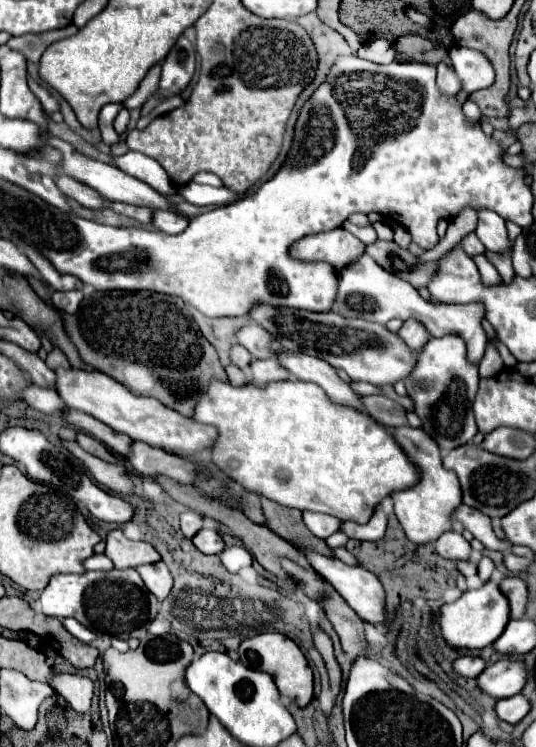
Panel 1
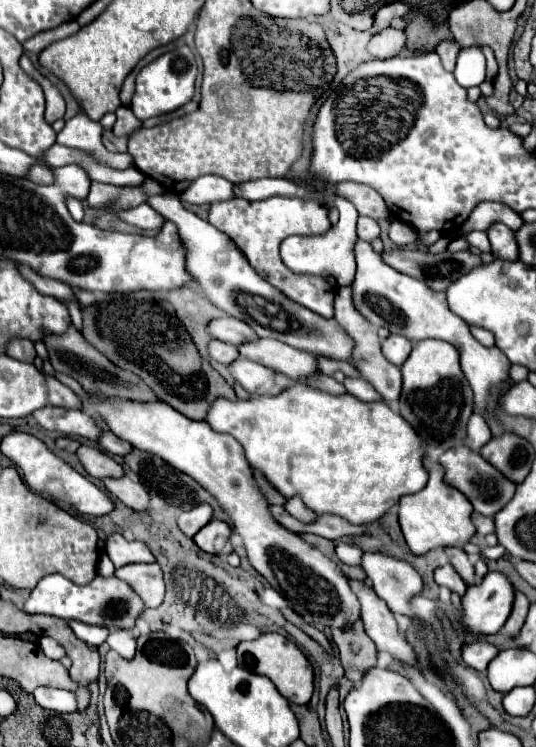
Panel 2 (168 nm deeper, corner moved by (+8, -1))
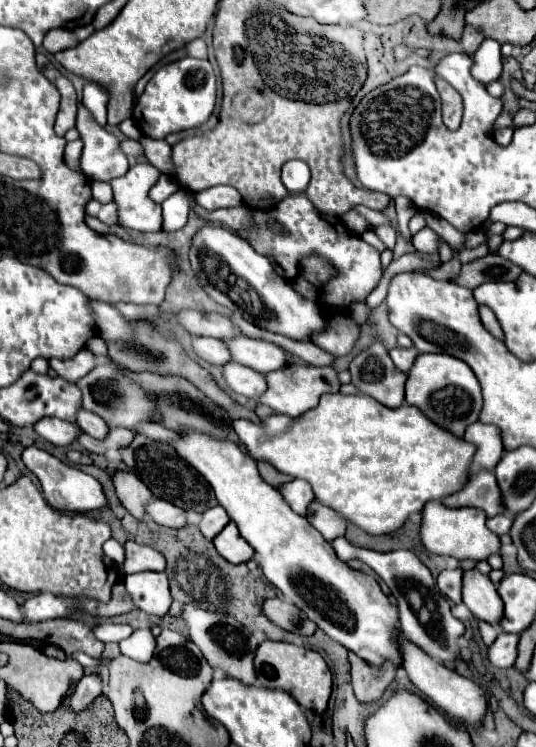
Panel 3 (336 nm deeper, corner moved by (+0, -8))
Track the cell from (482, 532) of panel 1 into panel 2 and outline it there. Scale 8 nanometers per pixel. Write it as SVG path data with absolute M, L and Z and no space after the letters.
M473 512L473 522L475 522L475 526L477 526L477 534L479 534L479 536L485 536L485 534L489 534L489 532L495 530L493 518L487 518L487 516L479 514L479 512Z

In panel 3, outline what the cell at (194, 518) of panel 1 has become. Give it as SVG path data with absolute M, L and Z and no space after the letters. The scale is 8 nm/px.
M215 505L211 509L207 509L203 515L201 515L201 521L199 521L199 531L203 533L203 537L207 539L213 539L217 533L223 531L223 527L229 523L229 517L225 513L225 509L221 505Z

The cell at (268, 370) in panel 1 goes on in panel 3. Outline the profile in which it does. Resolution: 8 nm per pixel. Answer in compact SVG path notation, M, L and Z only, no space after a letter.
M235 361L227 363L223 367L223 377L229 383L229 387L245 397L259 397L259 393L263 393L263 389L267 389L267 379L265 375L245 367L245 365L237 365Z

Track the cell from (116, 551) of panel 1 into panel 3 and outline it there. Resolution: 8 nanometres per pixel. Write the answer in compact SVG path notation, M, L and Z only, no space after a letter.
M135 541L125 543L125 563L123 573L139 573L139 571L163 571L165 569L165 557L155 551L153 547L139 545Z

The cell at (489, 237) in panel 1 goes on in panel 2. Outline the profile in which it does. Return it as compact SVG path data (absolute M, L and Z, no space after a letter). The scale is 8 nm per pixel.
M493 224L489 230L491 252L501 260L519 260L519 246L515 240L515 232L505 224Z

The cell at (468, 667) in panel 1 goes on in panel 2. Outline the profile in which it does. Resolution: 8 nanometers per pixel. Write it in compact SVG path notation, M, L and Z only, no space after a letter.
M473 642L469 646L463 648L463 662L479 672L485 672L489 662L499 654L497 646L489 644L489 642Z

